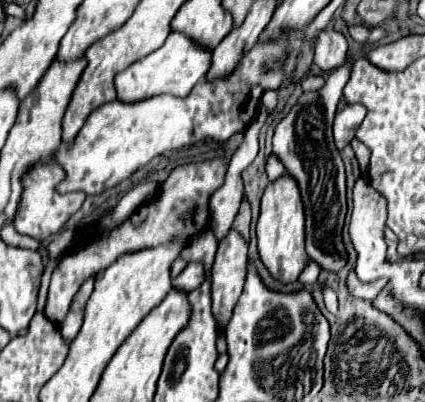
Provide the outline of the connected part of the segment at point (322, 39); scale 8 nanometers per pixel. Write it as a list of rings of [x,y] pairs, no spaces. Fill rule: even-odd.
[[[332,27],[320,31],[316,39],[314,63],[320,67],[324,75],[338,69],[346,61],[346,53],[348,53],[348,39],[342,33],[334,31]]]

